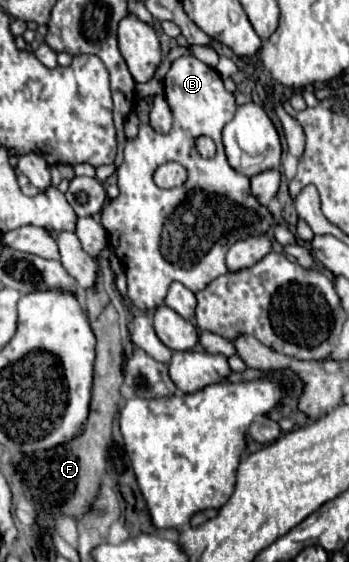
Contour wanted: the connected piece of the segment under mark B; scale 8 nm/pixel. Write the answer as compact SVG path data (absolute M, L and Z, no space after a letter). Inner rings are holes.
M193 54L177 58L165 76L165 100L173 112L171 132L159 134L159 132L153 132L151 126L143 126L143 124L139 126L139 136L127 142L125 162L117 168L117 184L121 194L115 200L107 202L107 206L101 212L101 222L107 230L109 246L121 260L127 274L129 298L133 300L135 306L143 310L159 308L165 300L165 294L171 282L175 280L187 286L193 294L201 292L211 280L227 272L227 266L225 266L227 248L223 246L227 246L229 240L261 236L273 224L273 216L267 210L267 206L259 204L259 200L255 200L255 196L251 194L249 178L237 172L235 168L231 168L225 158L221 130L233 118L237 104L235 104L235 96L225 90L217 70L203 64ZM201 136L213 138L217 146L217 154L213 158L203 158L197 152L197 138ZM165 162L179 162L181 166L185 166L187 182L183 186L171 188L171 190L161 190L159 186L155 186L153 170Z

